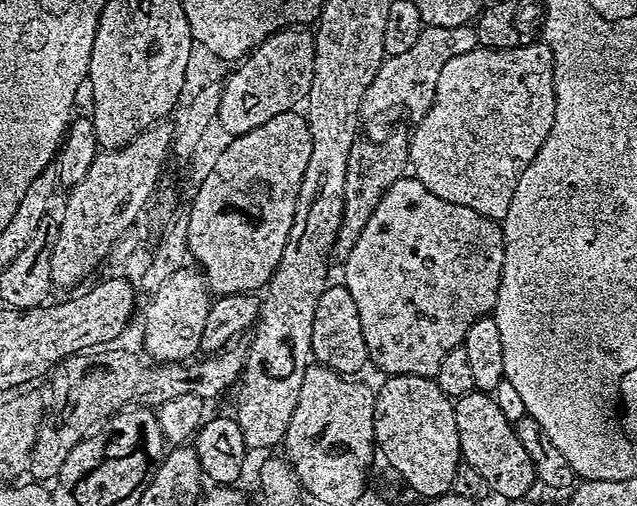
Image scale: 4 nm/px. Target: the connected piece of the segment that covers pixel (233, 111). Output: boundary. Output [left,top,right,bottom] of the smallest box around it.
[217,26,315,137]

